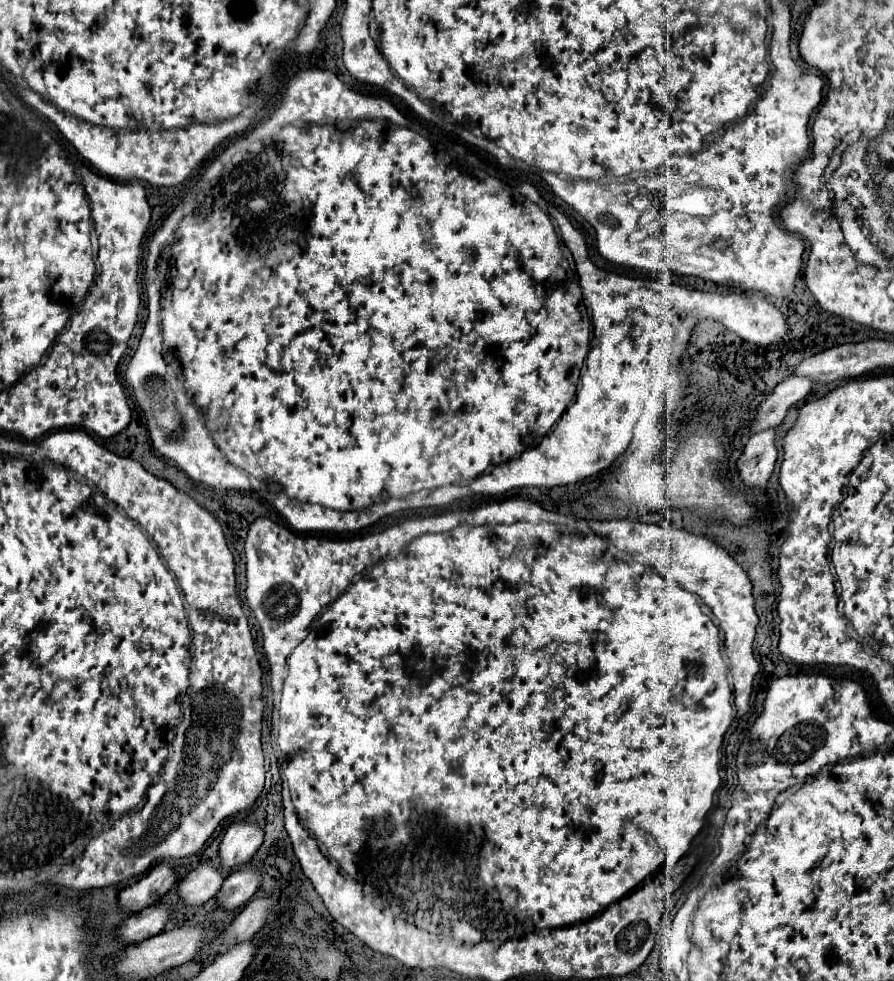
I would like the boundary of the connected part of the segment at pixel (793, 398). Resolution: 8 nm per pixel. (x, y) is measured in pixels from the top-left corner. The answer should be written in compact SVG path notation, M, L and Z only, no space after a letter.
M789 375L785 381L781 381L773 393L761 403L757 419L751 425L751 431L757 433L761 429L769 429L773 425L779 425L783 417L787 415L789 407L793 407L797 401L803 401L811 389L813 389L813 379L809 377L799 377L799 375Z

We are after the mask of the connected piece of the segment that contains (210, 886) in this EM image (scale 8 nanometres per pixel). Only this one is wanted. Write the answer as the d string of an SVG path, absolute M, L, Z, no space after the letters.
M203 863L181 881L179 893L187 905L201 905L217 895L223 881L225 877L219 869L211 867L209 863Z

